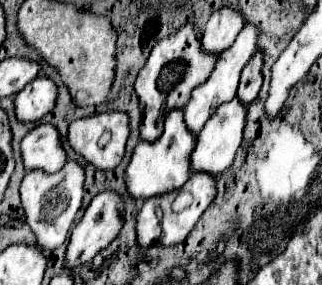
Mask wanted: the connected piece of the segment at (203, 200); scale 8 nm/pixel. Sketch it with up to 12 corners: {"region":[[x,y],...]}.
{"region":[[199,171],[183,187],[145,199],[139,243],[175,245],[215,197]]}

